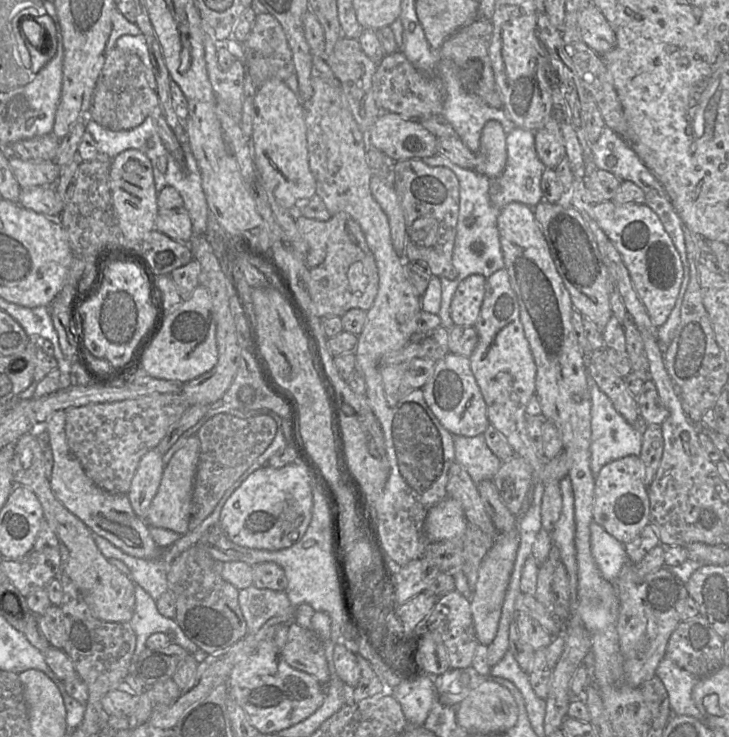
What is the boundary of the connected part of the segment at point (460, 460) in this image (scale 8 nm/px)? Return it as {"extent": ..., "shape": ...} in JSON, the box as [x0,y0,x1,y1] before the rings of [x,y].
{"extent":[454,435,502,485],"shape":[[[482,435],[454,436],[454,450],[455,462],[465,468],[477,485],[483,480],[492,479],[502,464]]]}

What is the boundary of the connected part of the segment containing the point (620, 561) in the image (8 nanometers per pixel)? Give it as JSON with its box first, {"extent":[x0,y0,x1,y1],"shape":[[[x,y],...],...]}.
{"extent":[590,522,628,581],"shape":[[[596,522],[590,525],[590,548],[602,577],[607,581],[616,579],[628,563],[624,544]]]}

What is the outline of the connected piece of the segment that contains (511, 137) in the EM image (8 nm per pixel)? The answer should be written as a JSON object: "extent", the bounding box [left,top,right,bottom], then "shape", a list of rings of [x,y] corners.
{"extent":[409,127,546,280],"shape":[[[514,127],[506,136],[506,146],[506,165],[502,174],[497,178],[489,178],[474,169],[461,168],[439,154],[422,159],[409,159],[410,161],[420,160],[431,166],[446,167],[458,178],[460,204],[451,261],[456,277],[452,280],[463,280],[473,274],[488,278],[496,271],[504,269],[505,264],[497,229],[497,217],[500,210],[511,202],[519,202],[533,208],[544,200],[540,183],[546,167],[537,154],[534,132]]]}

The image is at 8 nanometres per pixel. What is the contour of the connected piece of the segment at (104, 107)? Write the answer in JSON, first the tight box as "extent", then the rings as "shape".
{"extent":[88,48,160,130],"shape":[[[116,48],[111,50],[98,78],[88,119],[109,130],[130,130],[154,111],[160,111],[158,95],[147,79],[148,69],[136,54]]]}

